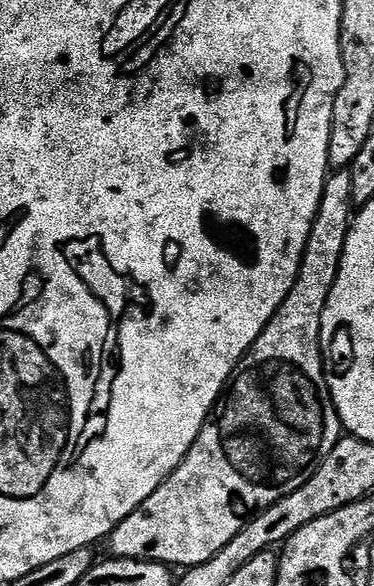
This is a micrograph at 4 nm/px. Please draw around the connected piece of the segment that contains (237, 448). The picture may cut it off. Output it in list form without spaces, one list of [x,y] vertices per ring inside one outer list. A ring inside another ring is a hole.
[[[335,171],[327,179],[322,191],[320,206],[310,231],[310,237],[306,243],[304,258],[300,262],[298,277],[288,294],[288,298],[284,298],[280,310],[276,310],[276,314],[270,319],[268,326],[260,334],[260,338],[256,338],[253,346],[246,351],[246,357],[235,368],[234,375],[231,376],[229,384],[224,389],[224,395],[221,397],[220,402],[214,405],[213,412],[210,413],[205,426],[200,430],[196,442],[180,462],[180,466],[127,520],[114,527],[113,532],[108,537],[108,545],[110,544],[109,555],[111,557],[119,560],[151,560],[152,562],[169,564],[175,569],[182,568],[181,570],[189,570],[200,566],[204,562],[208,562],[208,558],[212,558],[220,550],[224,550],[224,546],[228,546],[228,542],[232,542],[232,538],[236,538],[236,534],[240,534],[240,530],[244,530],[246,523],[253,520],[262,509],[271,508],[276,502],[280,502],[280,498],[288,498],[288,494],[300,490],[300,486],[304,486],[304,482],[308,482],[312,478],[312,474],[316,474],[316,470],[320,470],[324,458],[328,458],[328,454],[332,454],[332,450],[344,435],[344,429],[326,385],[326,371],[322,365],[322,319],[324,318],[324,306],[328,302],[328,294],[332,294],[332,286],[336,282],[336,274],[340,270],[340,262],[344,254],[344,242],[348,238],[350,222],[355,212],[356,205],[352,194],[352,178],[349,171]]]

